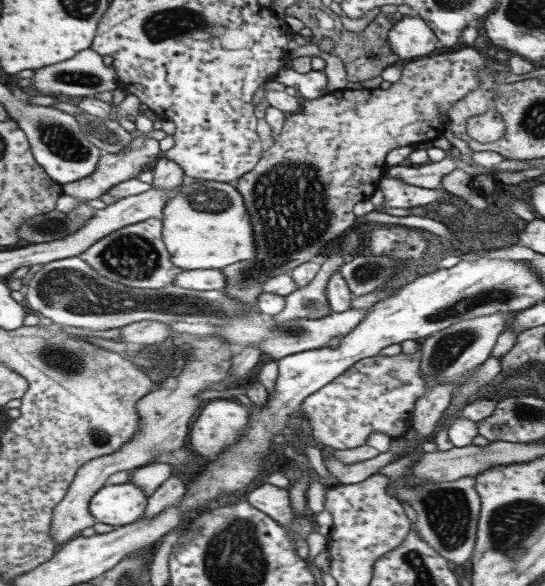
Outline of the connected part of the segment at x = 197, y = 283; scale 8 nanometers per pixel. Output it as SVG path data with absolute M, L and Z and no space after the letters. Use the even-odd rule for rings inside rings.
M220 269L182 270L170 285L193 291L222 291L226 276Z

